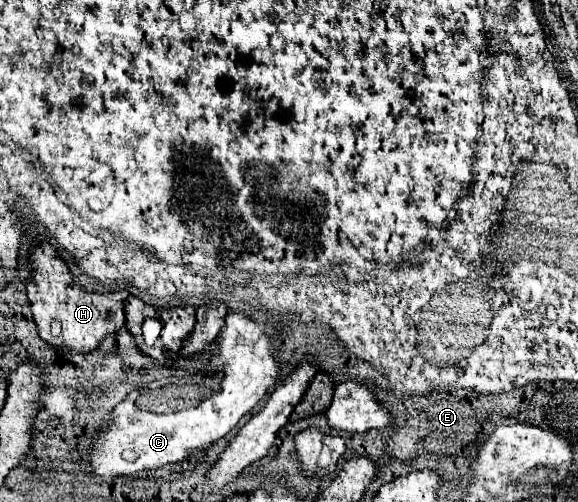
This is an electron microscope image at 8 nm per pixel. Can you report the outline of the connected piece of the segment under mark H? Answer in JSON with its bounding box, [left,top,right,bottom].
[27,242,129,354]

